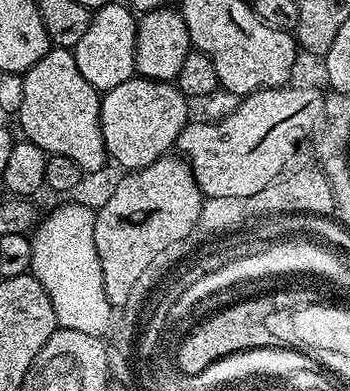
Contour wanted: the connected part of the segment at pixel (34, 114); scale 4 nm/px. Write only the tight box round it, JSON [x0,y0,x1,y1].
[16,50,108,175]

